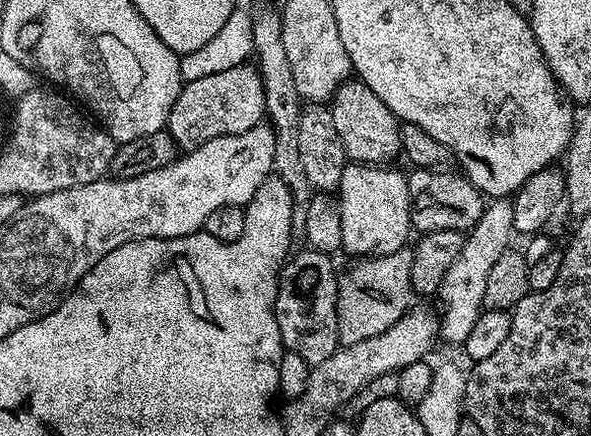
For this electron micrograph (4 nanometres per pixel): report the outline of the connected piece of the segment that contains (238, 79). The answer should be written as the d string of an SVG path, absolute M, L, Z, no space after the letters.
M252 64L235 66L227 72L185 82L178 100L174 100L174 108L170 108L166 129L181 151L195 150L218 136L250 132L250 128L261 125L266 118L265 104L263 76L259 69Z

